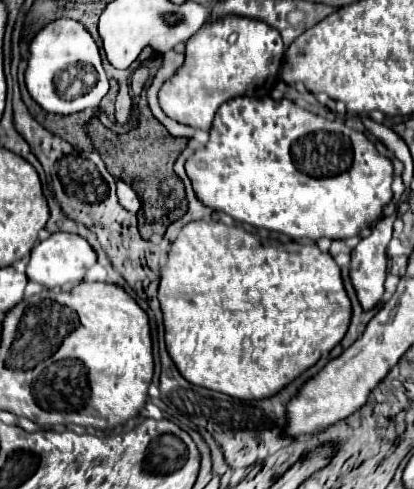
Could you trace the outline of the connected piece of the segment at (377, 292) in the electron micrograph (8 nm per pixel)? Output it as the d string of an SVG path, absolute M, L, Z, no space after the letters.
M396 215L382 217L368 237L350 253L350 283L362 309L372 309L382 303L386 279L386 247L392 239L392 223Z

